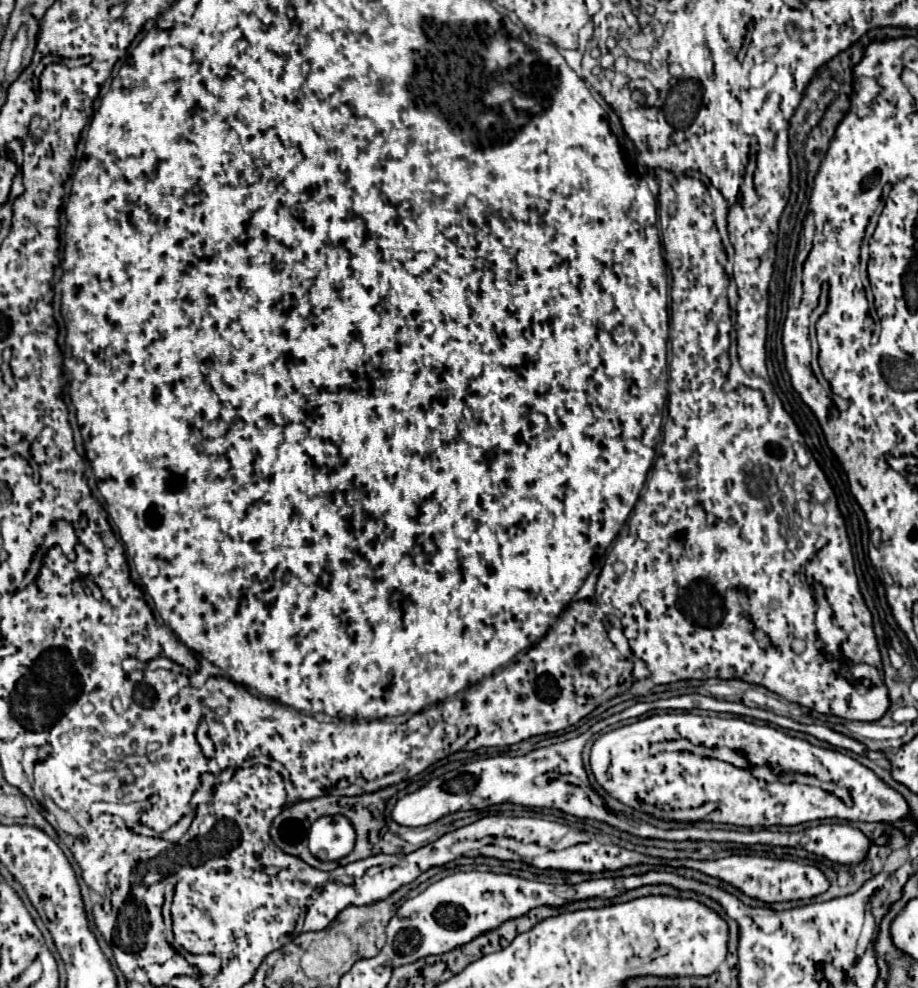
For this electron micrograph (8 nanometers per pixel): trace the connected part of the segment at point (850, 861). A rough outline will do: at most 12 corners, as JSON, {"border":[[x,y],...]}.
{"border":[[849,824],[805,832],[807,852],[843,866],[865,860],[873,842]]}

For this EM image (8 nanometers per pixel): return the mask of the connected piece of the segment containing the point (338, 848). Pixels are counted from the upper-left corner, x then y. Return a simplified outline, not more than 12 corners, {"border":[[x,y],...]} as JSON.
{"border":[[341,816],[309,828],[309,850],[333,862],[355,846],[355,828]]}

